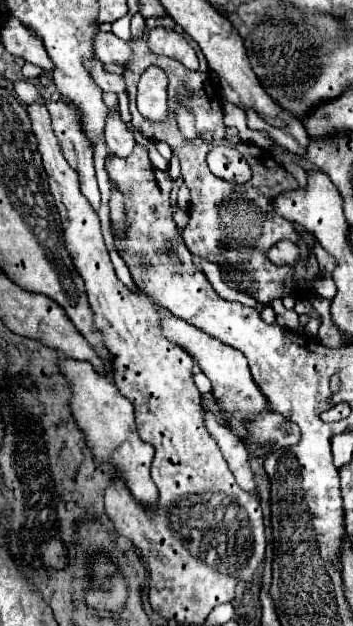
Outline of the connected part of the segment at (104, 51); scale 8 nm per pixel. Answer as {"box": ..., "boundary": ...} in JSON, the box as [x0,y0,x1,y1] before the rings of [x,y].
{"box":[94,30,130,66],"boundary":[[[98,30],[94,36],[94,56],[98,60],[102,60],[104,64],[110,62],[118,62],[122,66],[130,64],[130,44],[120,40],[118,36],[114,36],[112,32],[102,32]]]}

